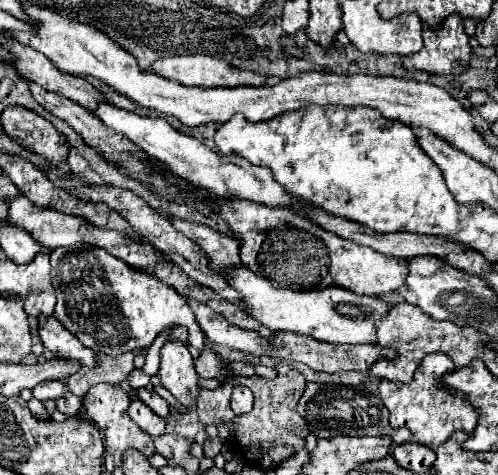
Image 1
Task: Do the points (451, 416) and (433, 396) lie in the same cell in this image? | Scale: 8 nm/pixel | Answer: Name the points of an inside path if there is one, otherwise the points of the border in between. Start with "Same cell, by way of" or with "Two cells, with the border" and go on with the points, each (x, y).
Same cell, by way of (452, 415), (443, 408)

